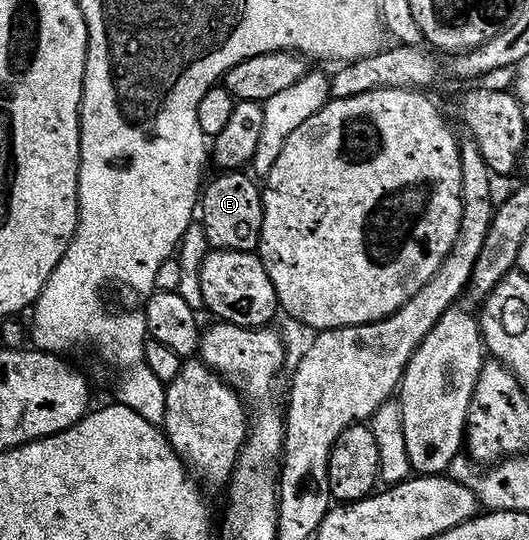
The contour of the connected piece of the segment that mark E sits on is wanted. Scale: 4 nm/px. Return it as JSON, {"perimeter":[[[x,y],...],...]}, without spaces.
{"perimeter":[[[225,171],[205,189],[205,198],[199,201],[199,217],[205,220],[213,249],[238,249],[254,252],[261,245],[261,228],[265,222],[263,189],[248,177],[245,171]]]}

